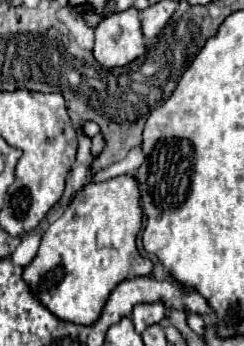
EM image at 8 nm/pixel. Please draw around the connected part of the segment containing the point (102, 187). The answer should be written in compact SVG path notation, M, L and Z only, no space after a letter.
M126 173L108 181L86 183L64 215L42 235L38 255L24 269L24 281L58 319L76 325L92 325L98 321L110 291L132 277L132 265L136 277L152 273L152 261L144 259L136 249L136 235L140 229L142 207L134 175Z

